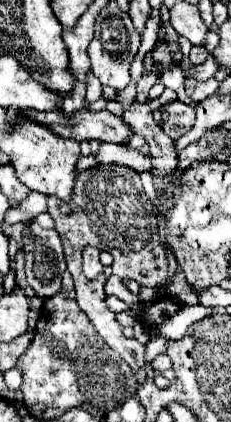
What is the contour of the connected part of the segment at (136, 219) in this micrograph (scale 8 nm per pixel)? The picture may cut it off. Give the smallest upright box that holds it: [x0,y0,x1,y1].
[47,164,169,288]

